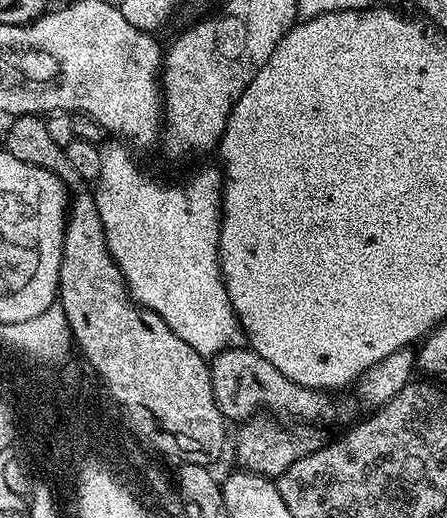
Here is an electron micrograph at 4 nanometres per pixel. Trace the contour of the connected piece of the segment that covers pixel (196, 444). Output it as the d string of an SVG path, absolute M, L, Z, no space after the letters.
M82 192L68 204L66 228L62 238L62 261L58 279L58 300L62 305L70 327L73 343L79 353L89 353L91 361L101 369L113 388L114 395L126 404L129 415L141 429L141 439L147 445L155 444L162 452L171 452L175 461L188 464L213 465L213 460L226 444L227 421L218 409L213 396L210 364L188 342L176 338L176 334L154 312L134 303L126 291L126 281L116 262L106 249L100 216L94 197Z

